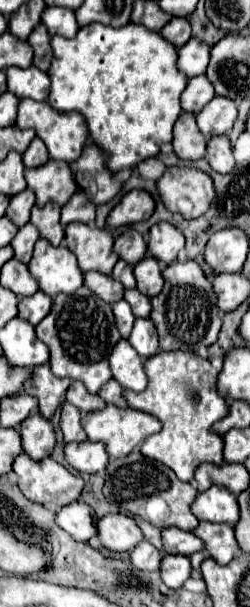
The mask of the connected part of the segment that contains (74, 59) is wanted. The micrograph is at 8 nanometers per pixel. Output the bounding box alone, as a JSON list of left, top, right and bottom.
[49,22,189,172]

